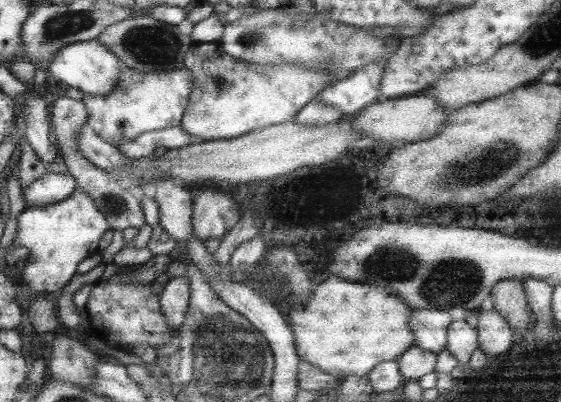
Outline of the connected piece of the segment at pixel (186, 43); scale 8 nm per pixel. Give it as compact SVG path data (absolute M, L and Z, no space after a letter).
M150 16L136 17L111 25L100 37L106 47L112 49L129 67L149 73L170 73L186 66L186 56L196 45L192 39L194 28L190 20L181 25L170 25Z

